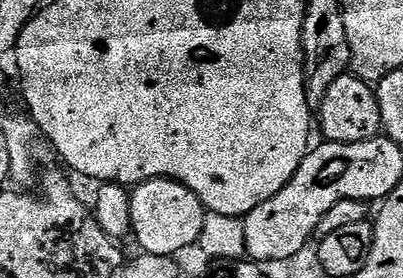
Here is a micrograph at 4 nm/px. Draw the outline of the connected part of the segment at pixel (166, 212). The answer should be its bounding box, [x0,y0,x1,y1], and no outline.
[130,179,208,257]

